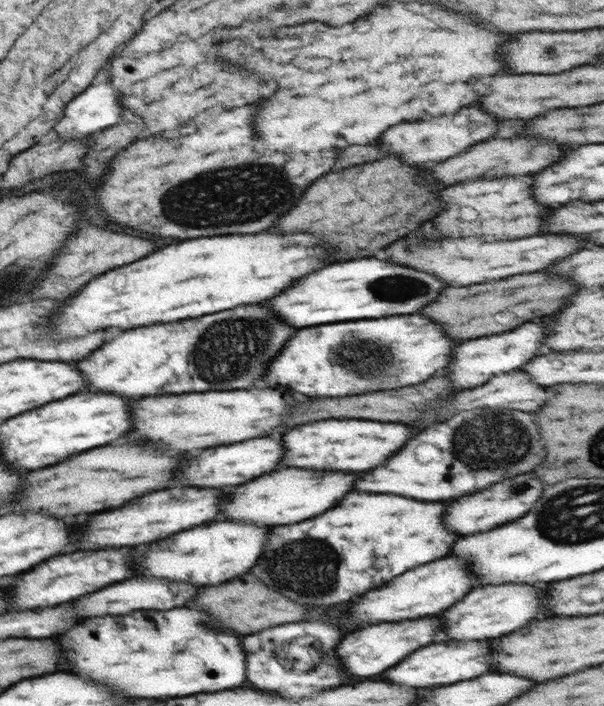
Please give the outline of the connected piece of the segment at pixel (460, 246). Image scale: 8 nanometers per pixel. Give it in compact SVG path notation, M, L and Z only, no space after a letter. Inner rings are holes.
M532 236L518 240L482 240L482 238L444 238L436 244L394 244L390 252L386 252L386 260L402 266L410 266L414 270L428 272L446 284L480 284L486 280L500 280L516 274L528 274L548 268L548 264L562 260L574 252L584 250L584 244L572 236Z

